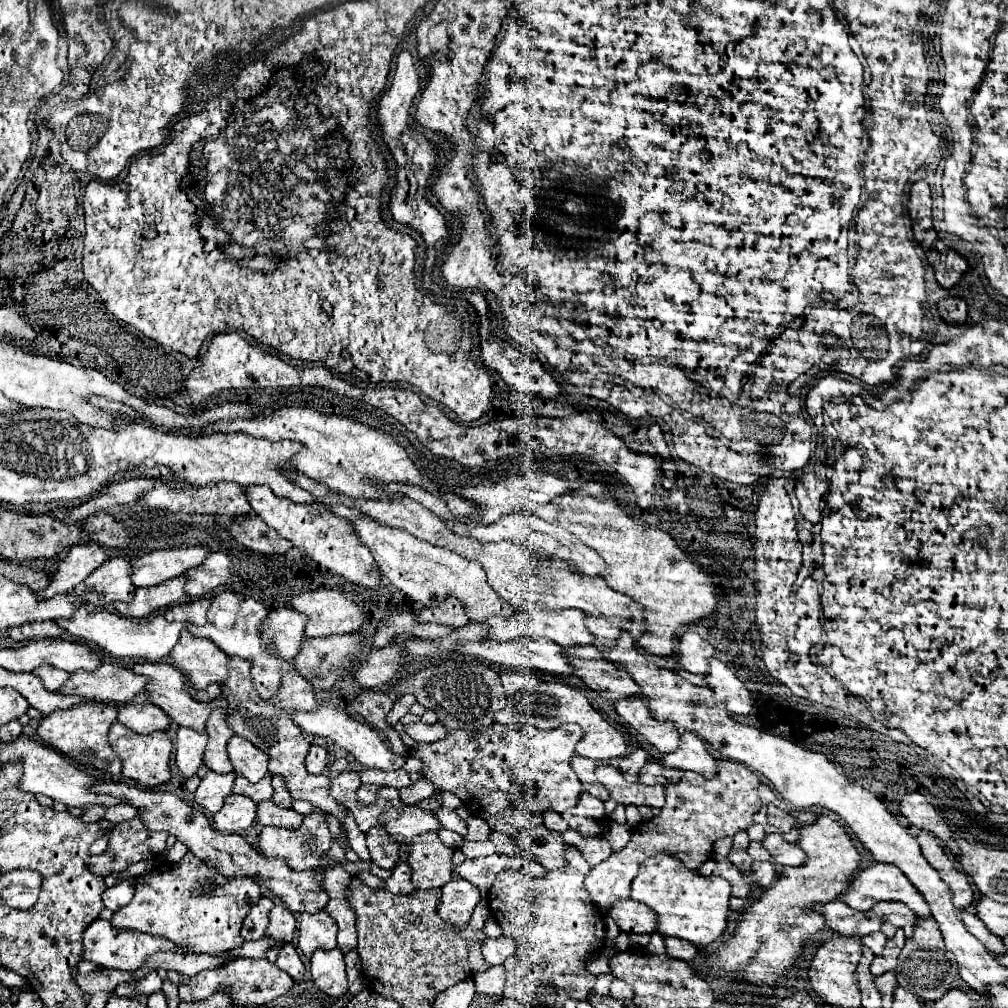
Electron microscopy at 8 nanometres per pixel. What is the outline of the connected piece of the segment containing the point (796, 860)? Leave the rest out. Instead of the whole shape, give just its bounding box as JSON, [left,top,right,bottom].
[762,833,806,867]

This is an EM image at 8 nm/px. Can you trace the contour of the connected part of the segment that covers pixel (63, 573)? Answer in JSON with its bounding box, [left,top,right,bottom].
[40,543,108,597]

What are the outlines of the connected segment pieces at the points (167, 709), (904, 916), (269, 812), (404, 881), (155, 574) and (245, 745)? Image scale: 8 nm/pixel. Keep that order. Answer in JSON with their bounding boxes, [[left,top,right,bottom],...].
[[128,663,228,731],[868,903,916,939],[256,801,302,829],[384,861,418,895],[132,547,206,587],[226,737,268,783]]

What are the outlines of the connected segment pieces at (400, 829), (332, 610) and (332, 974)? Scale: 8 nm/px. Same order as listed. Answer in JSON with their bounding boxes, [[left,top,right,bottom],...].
[[382,805,442,843],[286,589,368,637],[310,949,348,997]]

